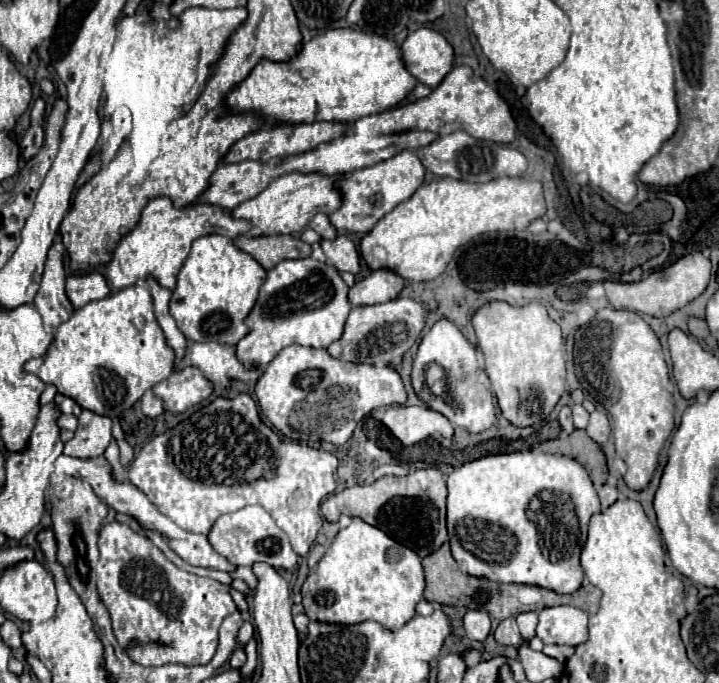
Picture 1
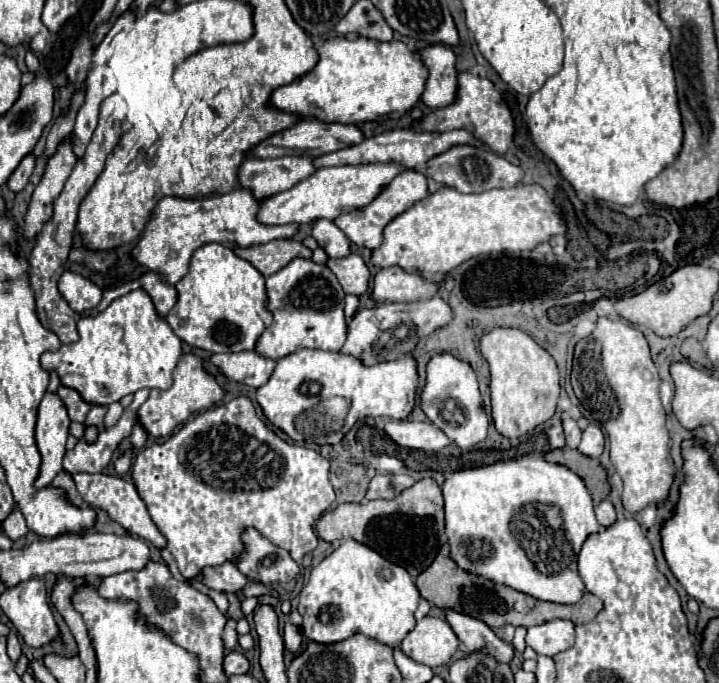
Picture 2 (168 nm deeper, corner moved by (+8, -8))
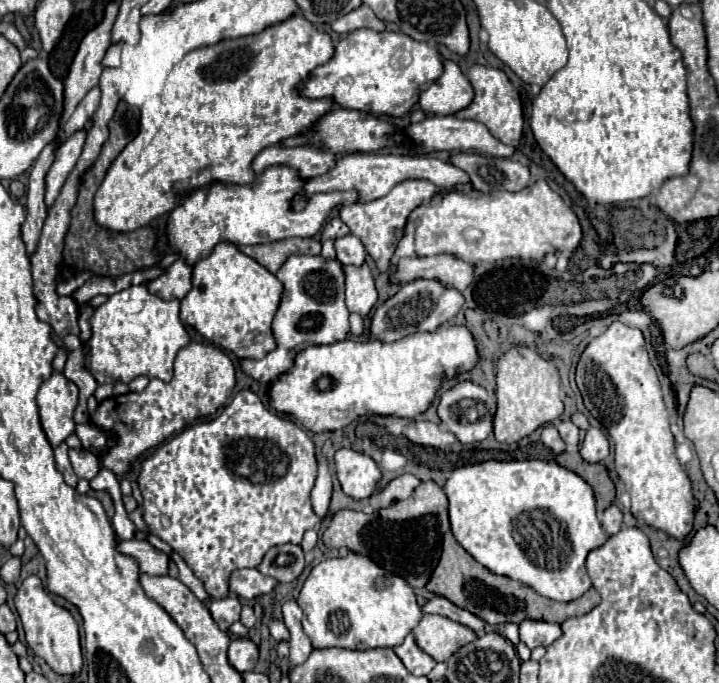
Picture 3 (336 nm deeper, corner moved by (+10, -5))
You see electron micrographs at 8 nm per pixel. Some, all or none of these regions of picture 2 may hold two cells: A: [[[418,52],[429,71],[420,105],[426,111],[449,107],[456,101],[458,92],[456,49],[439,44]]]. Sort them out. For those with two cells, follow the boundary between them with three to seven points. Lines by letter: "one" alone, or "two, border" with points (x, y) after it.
A: one

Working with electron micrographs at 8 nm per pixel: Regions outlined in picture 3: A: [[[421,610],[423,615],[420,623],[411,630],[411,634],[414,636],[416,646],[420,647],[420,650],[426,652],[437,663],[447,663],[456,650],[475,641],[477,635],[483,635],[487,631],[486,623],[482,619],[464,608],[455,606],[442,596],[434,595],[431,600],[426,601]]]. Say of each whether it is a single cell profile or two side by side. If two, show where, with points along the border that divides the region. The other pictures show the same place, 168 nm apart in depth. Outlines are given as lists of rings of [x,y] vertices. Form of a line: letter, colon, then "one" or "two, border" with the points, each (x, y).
A: two, border (423, 613), (431, 612), (449, 617), (469, 627), (477, 634)

